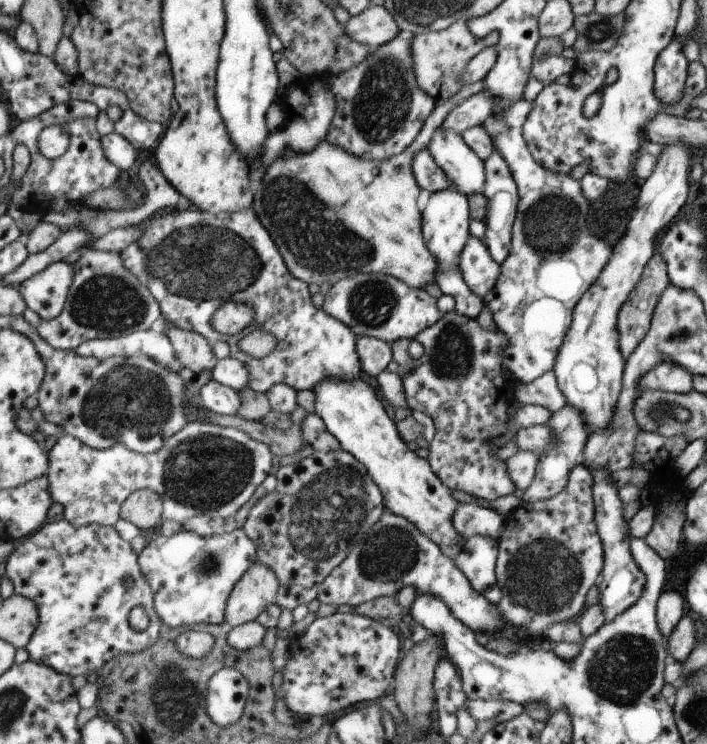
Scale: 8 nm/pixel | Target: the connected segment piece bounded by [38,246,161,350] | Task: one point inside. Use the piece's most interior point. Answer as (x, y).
(107, 300)

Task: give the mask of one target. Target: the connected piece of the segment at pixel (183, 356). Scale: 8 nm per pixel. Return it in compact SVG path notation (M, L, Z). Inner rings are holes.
M169 326L166 330L167 339L173 348L178 367L194 376L203 370L213 370L216 358L211 345L195 331L181 330L178 326Z

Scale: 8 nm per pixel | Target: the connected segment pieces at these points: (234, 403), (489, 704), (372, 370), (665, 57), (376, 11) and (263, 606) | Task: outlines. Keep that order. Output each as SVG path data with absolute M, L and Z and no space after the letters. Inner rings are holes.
M213 379L200 386L197 403L204 410L211 410L215 414L237 414L241 408L240 394Z
M467 699L464 709L477 722L494 720L495 724L515 718L522 712L522 706L520 704L504 700Z
M356 337L356 352L361 371L367 378L374 379L381 370L387 370L385 366L391 362L392 350L375 337Z
M676 38L660 52L655 64L655 93L663 104L679 102L683 96L683 44Z
M370 4L357 16L350 16L343 25L347 38L366 46L381 46L395 37L399 28L383 5Z
M256 559L228 596L224 614L226 626L235 628L239 624L259 618L273 602L279 587L280 581L273 574L273 570Z

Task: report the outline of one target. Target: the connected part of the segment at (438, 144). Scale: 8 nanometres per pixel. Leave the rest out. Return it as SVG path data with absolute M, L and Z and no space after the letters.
M435 128L425 146L433 162L445 173L452 188L469 196L483 192L484 162L457 132Z

